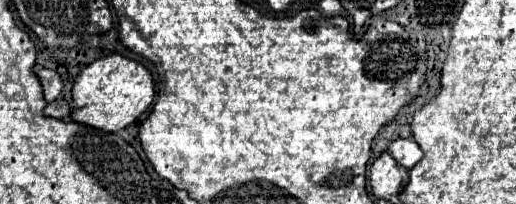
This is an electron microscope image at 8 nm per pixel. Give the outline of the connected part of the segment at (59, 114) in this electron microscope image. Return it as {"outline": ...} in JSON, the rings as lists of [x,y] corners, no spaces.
{"outline":[[[56,99],[54,103],[48,103],[44,109],[44,113],[48,117],[54,117],[54,119],[70,119],[70,111],[72,111],[72,107],[60,99]]]}

